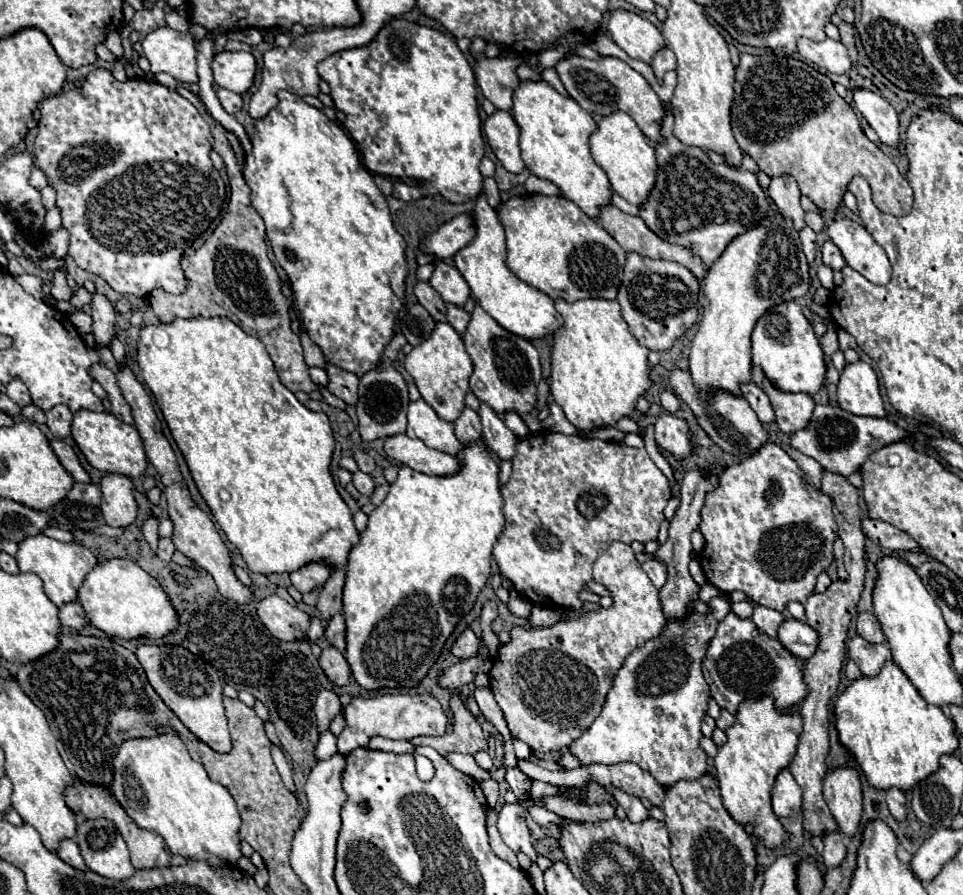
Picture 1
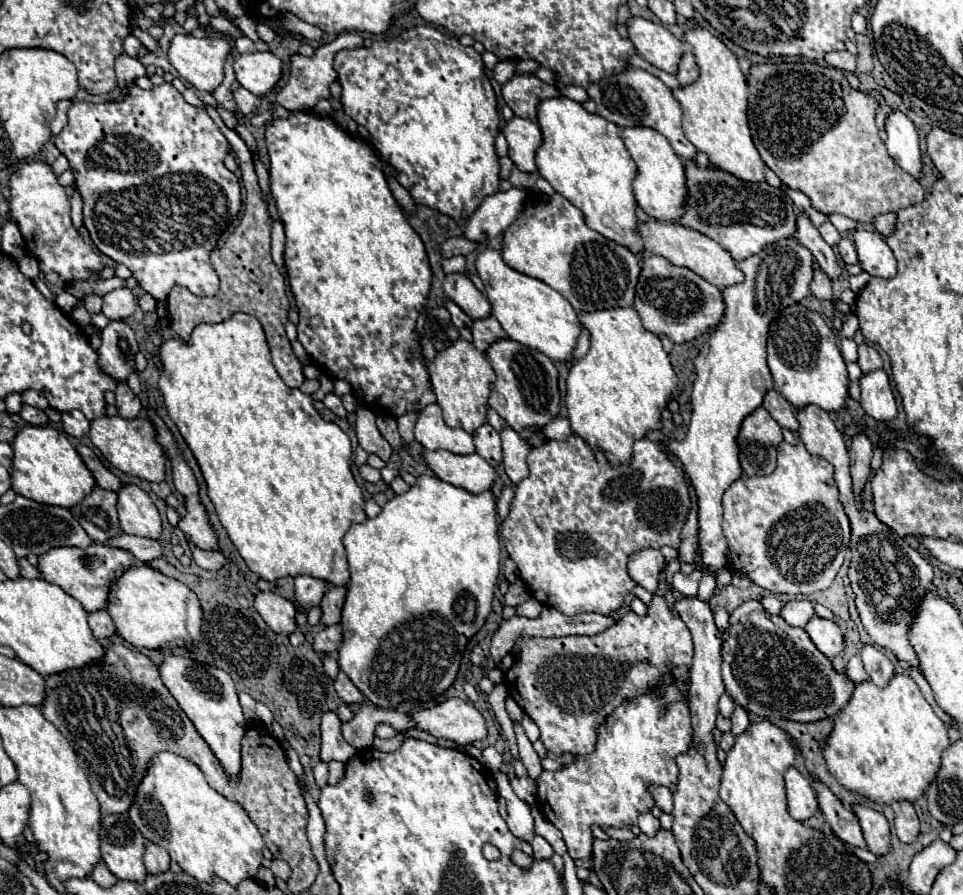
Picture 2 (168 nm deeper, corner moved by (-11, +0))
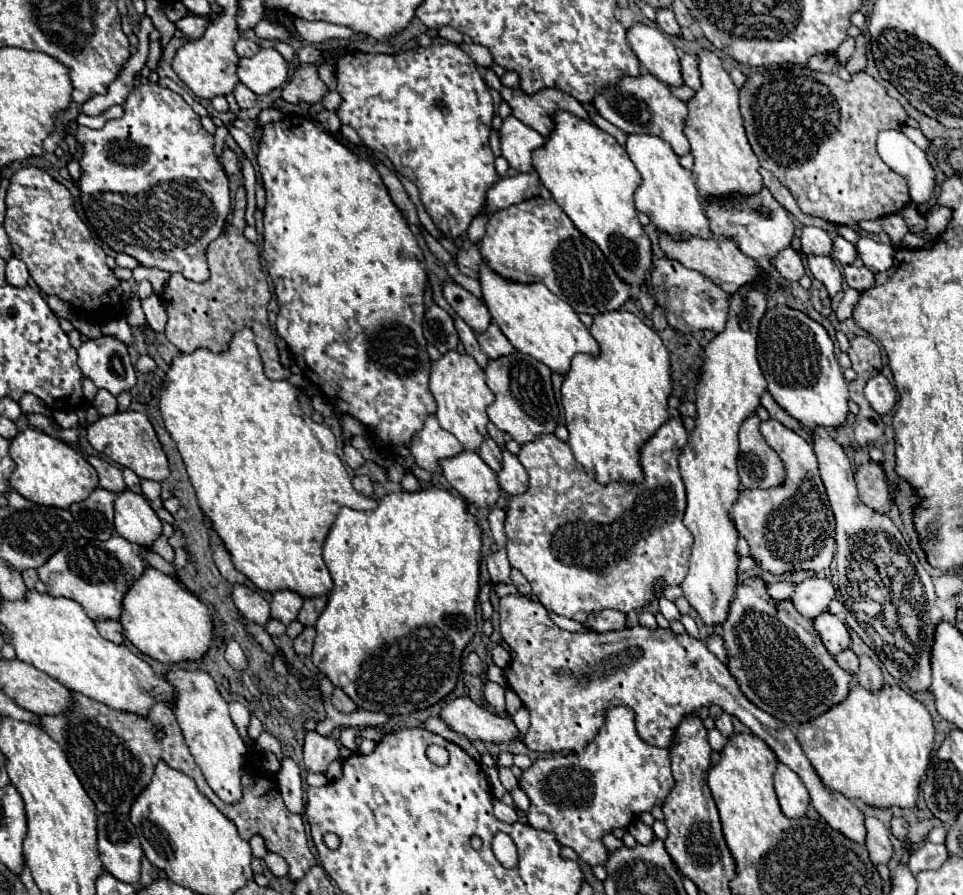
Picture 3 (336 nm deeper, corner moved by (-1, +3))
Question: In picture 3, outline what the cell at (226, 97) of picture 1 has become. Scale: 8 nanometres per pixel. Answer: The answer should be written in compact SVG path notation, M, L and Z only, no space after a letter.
M237 84L235 86L235 100L237 100L237 104L239 104L239 108L243 108L243 110L249 110L249 108L253 108L255 106L255 100L257 100L257 94L255 92L251 92L245 84Z

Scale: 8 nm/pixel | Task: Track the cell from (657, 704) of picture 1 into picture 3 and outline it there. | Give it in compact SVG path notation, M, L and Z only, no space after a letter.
M615 706L607 712L605 724L601 726L595 740L581 754L555 754L549 758L535 760L519 778L519 788L529 796L531 804L527 810L527 820L539 830L553 830L561 846L573 848L583 862L589 866L607 862L607 848L603 846L603 836L613 828L625 828L637 820L641 812L649 812L653 806L661 806L675 785L671 772L669 747L659 748L643 742L633 726L635 714L627 706Z

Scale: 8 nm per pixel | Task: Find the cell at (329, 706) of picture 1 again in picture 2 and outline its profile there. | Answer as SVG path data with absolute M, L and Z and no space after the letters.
M327 711L321 719L321 759L347 763L357 749L341 737L341 719L335 711Z

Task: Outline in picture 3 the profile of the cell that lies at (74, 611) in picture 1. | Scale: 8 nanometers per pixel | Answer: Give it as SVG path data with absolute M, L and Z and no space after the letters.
M101 620L101 622L95 622L95 624L97 624L99 634L101 634L105 640L111 640L111 642L115 642L115 644L123 644L123 642L125 642L121 622L117 622L117 620Z

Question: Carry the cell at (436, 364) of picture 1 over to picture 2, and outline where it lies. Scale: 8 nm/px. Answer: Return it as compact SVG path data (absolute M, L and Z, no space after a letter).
M459 337L447 349L435 355L435 359L427 365L427 371L431 377L433 393L437 395L437 405L443 409L443 419L449 427L473 433L479 425L487 421L485 411L489 399L489 383L493 383L495 371L485 355L475 349L473 343Z

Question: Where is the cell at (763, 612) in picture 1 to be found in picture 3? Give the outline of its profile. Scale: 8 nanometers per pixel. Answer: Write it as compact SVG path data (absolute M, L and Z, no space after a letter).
M811 576L795 588L795 594L789 600L805 618L817 618L819 614L829 610L829 602L833 598L835 598L833 582L829 578Z

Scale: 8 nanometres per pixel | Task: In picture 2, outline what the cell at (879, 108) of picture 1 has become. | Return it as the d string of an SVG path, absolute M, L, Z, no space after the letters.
M899 109L891 111L885 117L885 131L887 131L887 151L893 161L911 173L915 179L921 175L921 151L919 151L919 137L913 121L901 113Z

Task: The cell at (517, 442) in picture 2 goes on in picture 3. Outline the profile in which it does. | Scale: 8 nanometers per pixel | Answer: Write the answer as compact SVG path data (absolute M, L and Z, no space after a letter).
M503 446L503 470L497 476L499 476L501 488L509 496L523 494L527 490L527 486L529 486L529 476L525 472L523 464L519 462L517 456L513 456L511 452L507 452L505 446Z

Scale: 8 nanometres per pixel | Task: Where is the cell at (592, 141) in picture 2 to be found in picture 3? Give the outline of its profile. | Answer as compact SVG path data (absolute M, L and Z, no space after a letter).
M563 110L553 120L555 128L545 146L533 152L533 166L539 172L541 184L551 192L575 228L601 248L615 274L625 284L639 288L653 266L651 240L639 224L633 204L633 194L641 186L641 174L627 150L595 124Z

